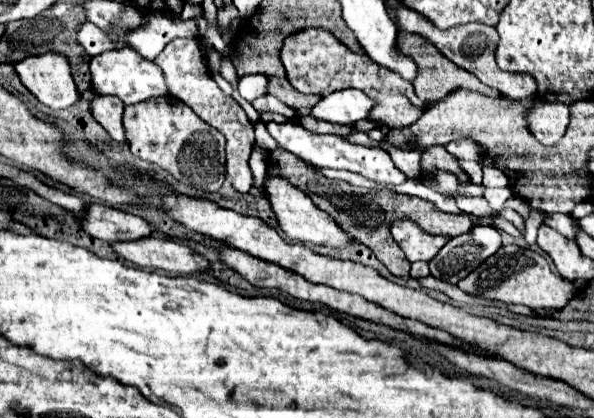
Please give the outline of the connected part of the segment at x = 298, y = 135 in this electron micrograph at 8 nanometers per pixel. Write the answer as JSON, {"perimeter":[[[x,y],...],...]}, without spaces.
{"perimeter":[[[286,121],[286,123],[266,123],[268,133],[277,140],[280,147],[298,155],[300,159],[312,163],[314,167],[330,167],[330,169],[344,169],[344,171],[352,171],[352,173],[360,173],[372,181],[378,183],[394,183],[400,185],[406,181],[406,175],[394,165],[394,161],[390,159],[390,155],[380,149],[380,147],[364,147],[364,145],[356,145],[350,143],[342,137],[332,137],[332,135],[314,135],[310,131],[306,131],[300,123],[296,121]]]}

